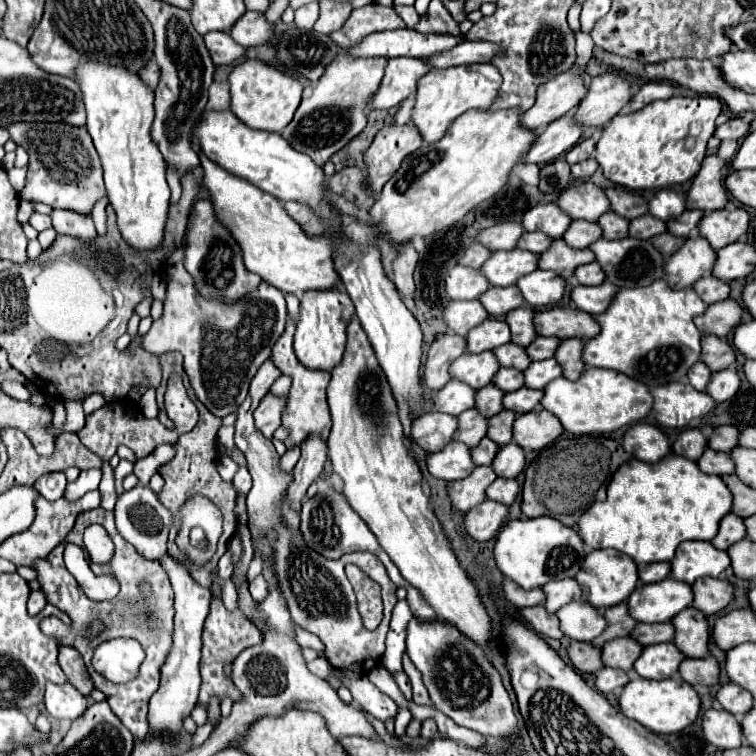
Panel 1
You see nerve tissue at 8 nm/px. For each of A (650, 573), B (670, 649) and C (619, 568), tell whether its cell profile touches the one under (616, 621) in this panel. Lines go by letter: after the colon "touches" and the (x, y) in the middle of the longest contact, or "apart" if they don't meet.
A: apart
B: apart
C: touches (614, 605)

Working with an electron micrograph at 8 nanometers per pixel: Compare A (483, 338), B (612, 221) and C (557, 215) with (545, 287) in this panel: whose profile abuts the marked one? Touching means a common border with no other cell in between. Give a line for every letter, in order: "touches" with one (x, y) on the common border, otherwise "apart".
A: apart
B: apart
C: apart

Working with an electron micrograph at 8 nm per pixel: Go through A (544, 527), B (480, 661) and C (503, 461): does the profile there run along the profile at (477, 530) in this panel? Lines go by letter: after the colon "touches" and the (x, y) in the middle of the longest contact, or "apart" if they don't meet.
A: touches (501, 528)
B: apart
C: apart

